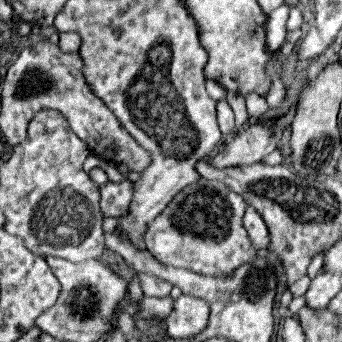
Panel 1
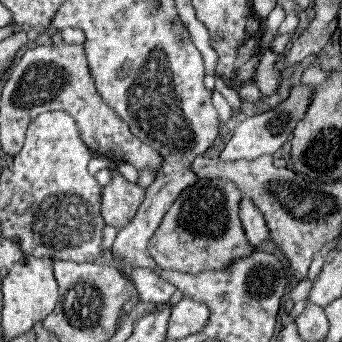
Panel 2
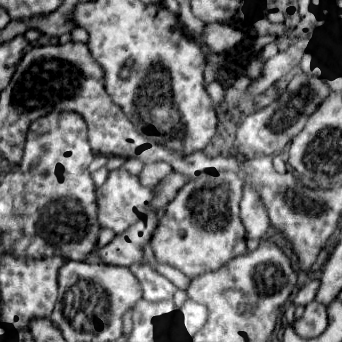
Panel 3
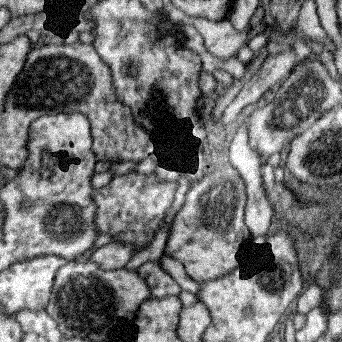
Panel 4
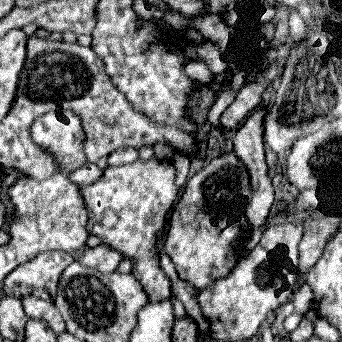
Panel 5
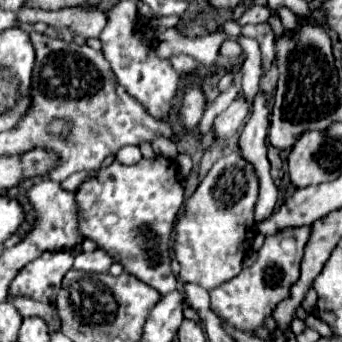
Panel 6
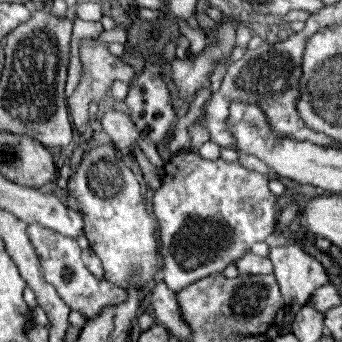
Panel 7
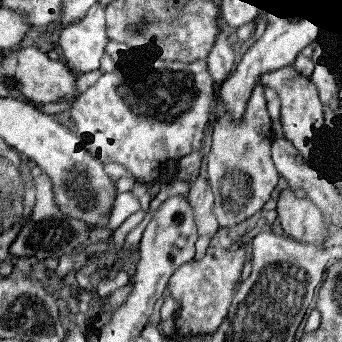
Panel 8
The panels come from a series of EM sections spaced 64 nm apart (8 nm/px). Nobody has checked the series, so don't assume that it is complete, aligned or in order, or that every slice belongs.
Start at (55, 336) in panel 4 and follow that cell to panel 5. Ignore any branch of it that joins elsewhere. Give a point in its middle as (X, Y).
(38, 311)

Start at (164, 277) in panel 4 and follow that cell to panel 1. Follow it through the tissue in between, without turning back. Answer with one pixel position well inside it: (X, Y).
(152, 286)

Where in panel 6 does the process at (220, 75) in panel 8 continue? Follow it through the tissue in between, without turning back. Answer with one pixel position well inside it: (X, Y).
(161, 329)

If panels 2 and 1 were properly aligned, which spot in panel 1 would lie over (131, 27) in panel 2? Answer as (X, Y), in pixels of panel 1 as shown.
(131, 30)

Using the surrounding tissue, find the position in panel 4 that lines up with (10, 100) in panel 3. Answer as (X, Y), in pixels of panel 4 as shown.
(9, 101)

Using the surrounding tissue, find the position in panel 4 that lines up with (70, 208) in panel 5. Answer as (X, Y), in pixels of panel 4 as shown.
(74, 209)

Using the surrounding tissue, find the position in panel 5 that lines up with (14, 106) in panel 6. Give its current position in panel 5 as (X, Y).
(10, 104)

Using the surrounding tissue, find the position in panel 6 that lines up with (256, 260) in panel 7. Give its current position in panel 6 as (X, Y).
(85, 260)

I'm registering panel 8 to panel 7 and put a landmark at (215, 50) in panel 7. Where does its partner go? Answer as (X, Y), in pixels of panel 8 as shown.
(89, 272)

